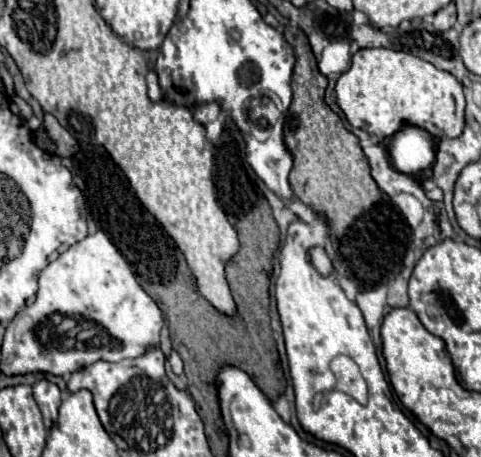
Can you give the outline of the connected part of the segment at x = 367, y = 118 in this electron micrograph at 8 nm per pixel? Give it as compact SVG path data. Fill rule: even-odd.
M361 48L353 54L351 68L339 76L335 94L349 124L379 138L389 138L407 124L425 128L435 138L455 138L465 126L465 96L457 78L403 50Z

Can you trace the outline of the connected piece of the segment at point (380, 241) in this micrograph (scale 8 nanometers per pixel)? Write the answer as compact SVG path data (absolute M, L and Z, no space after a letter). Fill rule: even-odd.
M287 26L285 34L289 44L295 48L295 58L297 58L293 68L293 102L289 106L283 126L283 142L293 156L293 168L289 174L291 190L315 214L323 214L327 218L329 238L331 238L329 254L337 264L341 276L357 282L359 290L369 290L373 286L387 284L403 268L403 252L407 252L411 230L405 218L401 216L399 208L395 208L395 204L391 202L391 198L381 194L381 190L375 186L375 180L369 174L369 164L359 146L357 136L345 130L341 118L323 102L327 78L319 72L311 48L307 44L305 46L297 44L297 40L307 40L307 36L297 26Z

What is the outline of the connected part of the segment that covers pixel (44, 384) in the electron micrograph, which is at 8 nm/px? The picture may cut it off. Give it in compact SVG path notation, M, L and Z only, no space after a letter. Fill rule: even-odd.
M39 380L35 386L33 386L33 394L35 394L35 400L43 412L43 420L45 420L45 428L51 430L55 418L57 418L57 410L61 406L61 394L59 394L59 388L57 384L51 384L47 380Z

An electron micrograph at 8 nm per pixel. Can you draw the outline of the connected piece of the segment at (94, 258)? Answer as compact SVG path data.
M99 230L41 270L35 302L17 312L5 330L1 372L5 376L35 372L65 376L97 360L137 358L149 346L159 344L161 326L161 310L139 286L121 252Z

